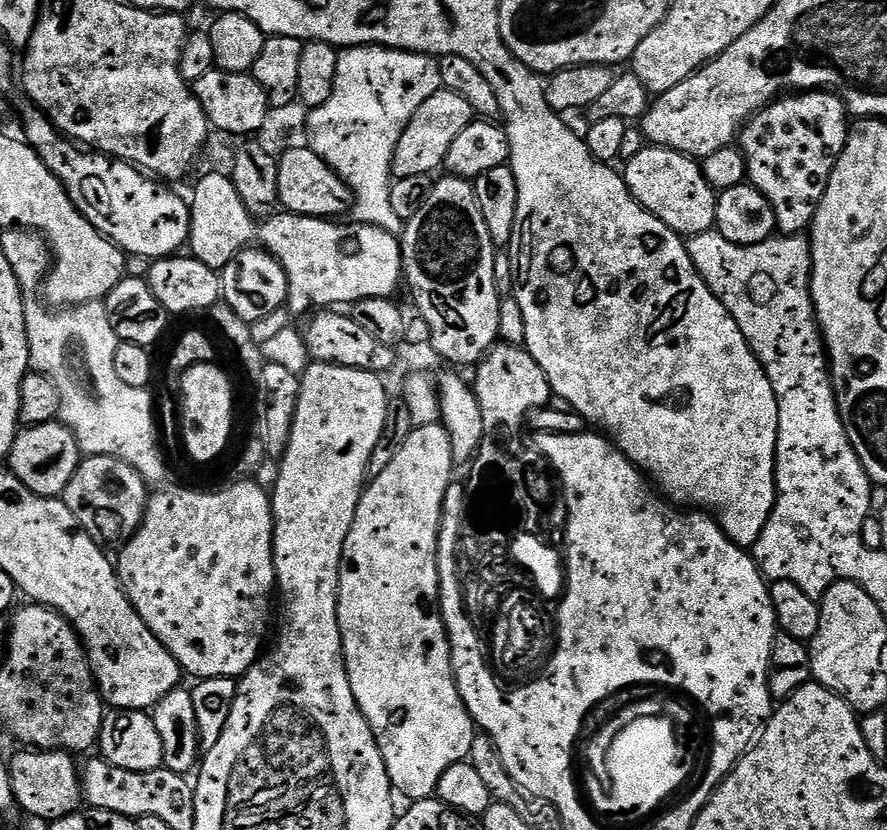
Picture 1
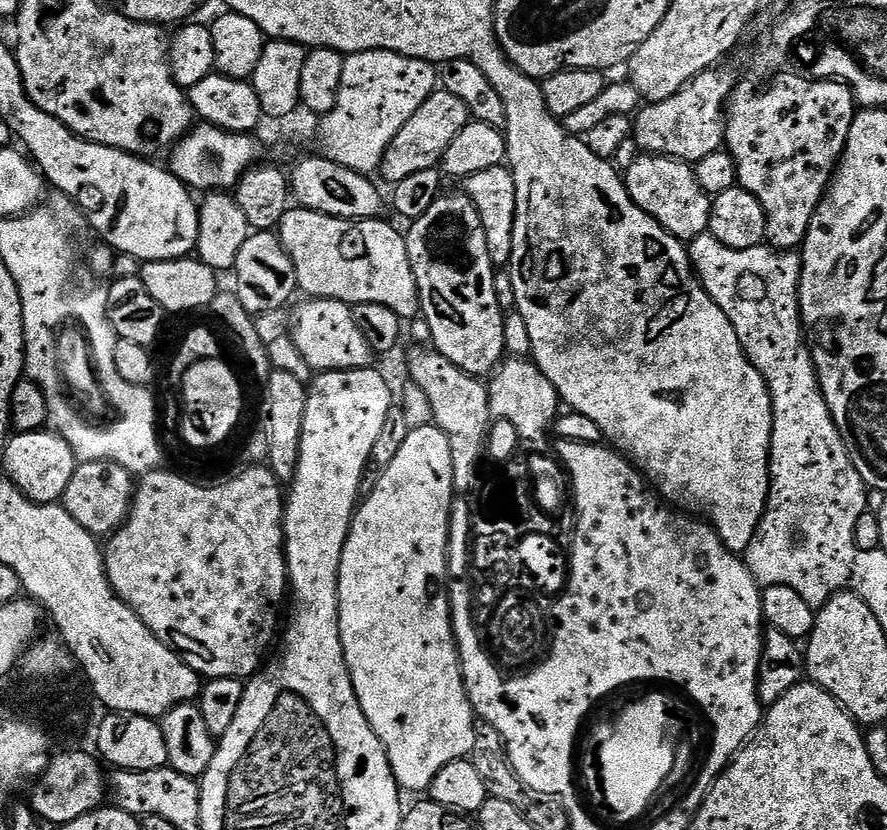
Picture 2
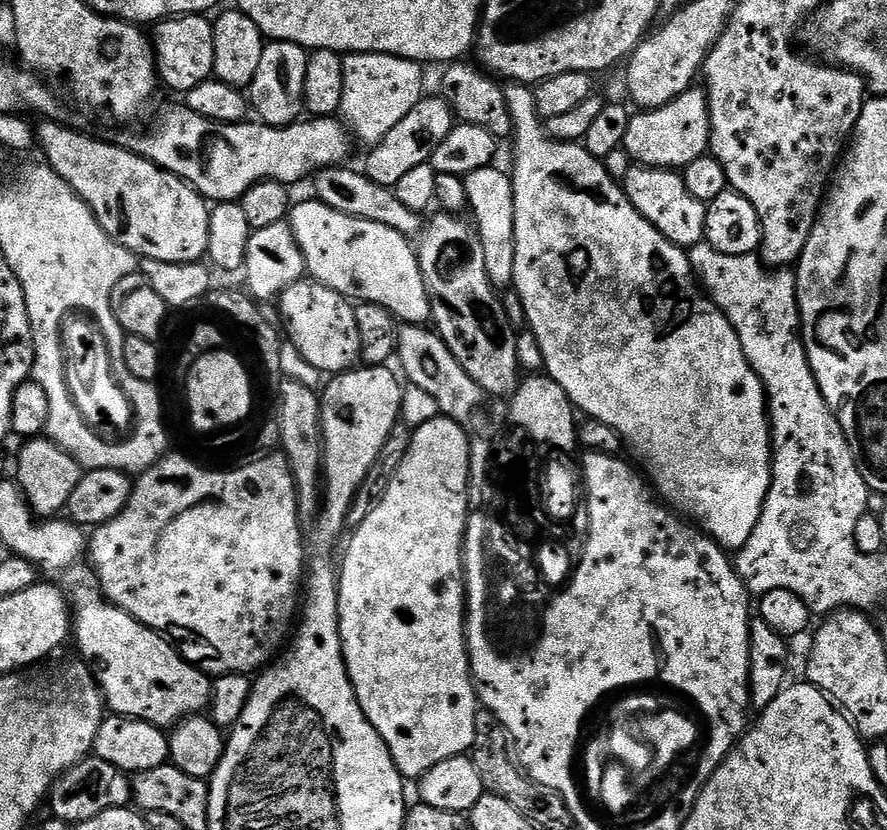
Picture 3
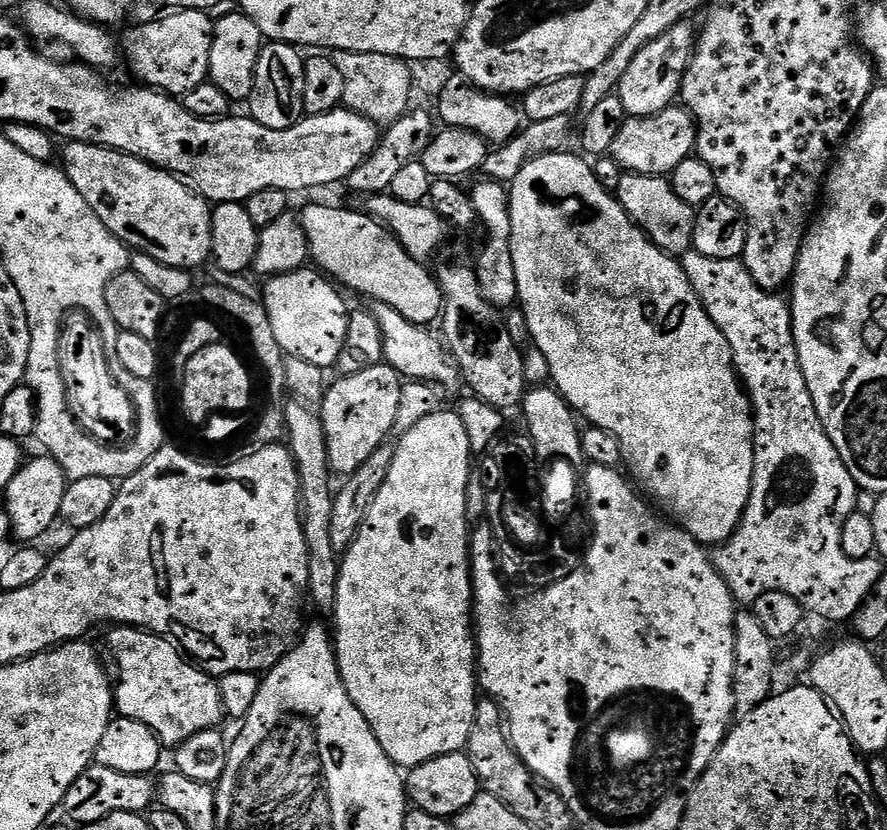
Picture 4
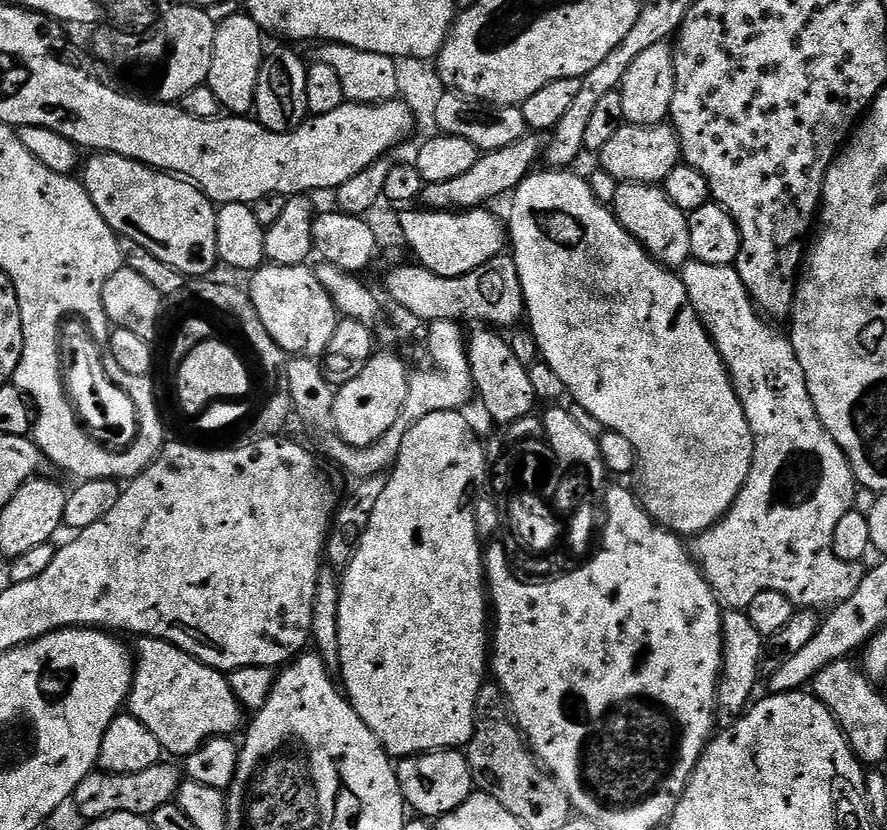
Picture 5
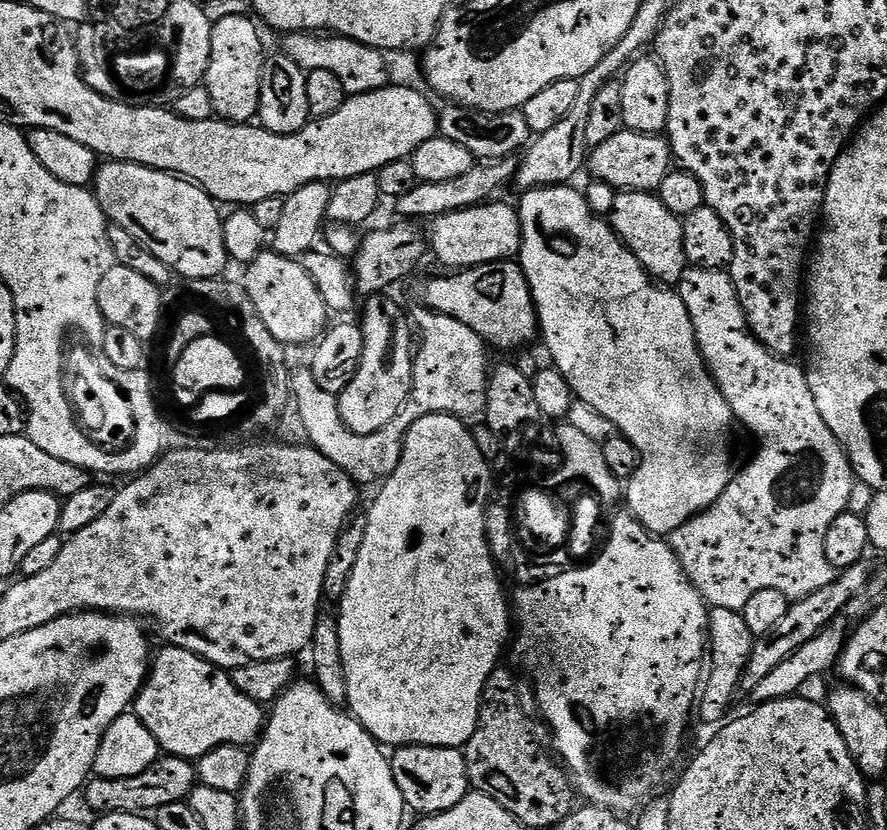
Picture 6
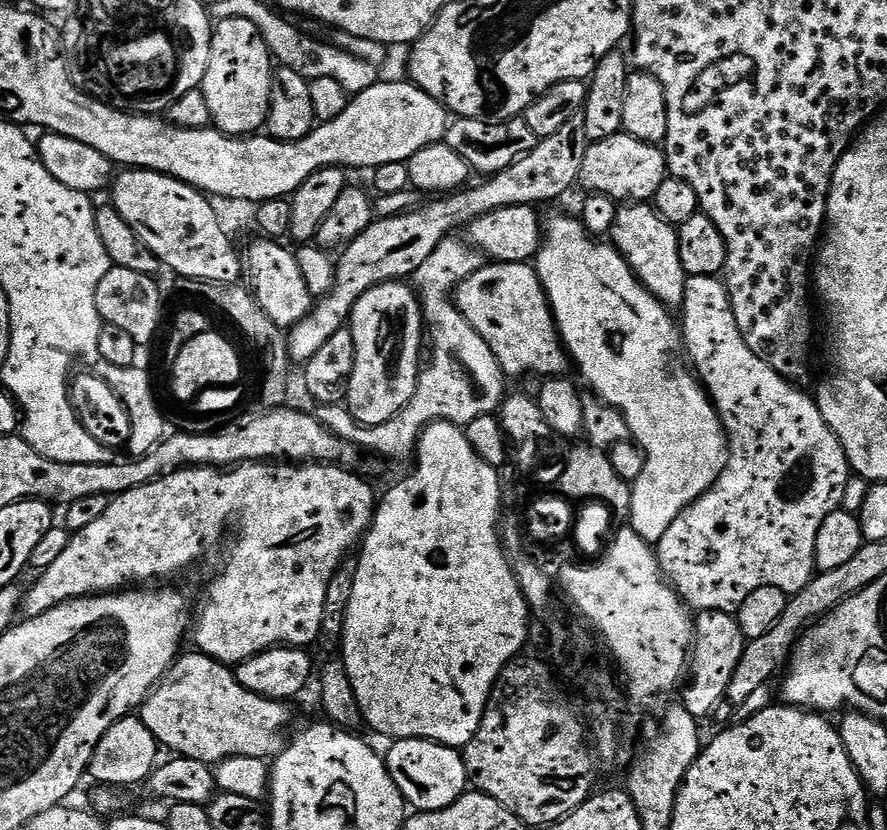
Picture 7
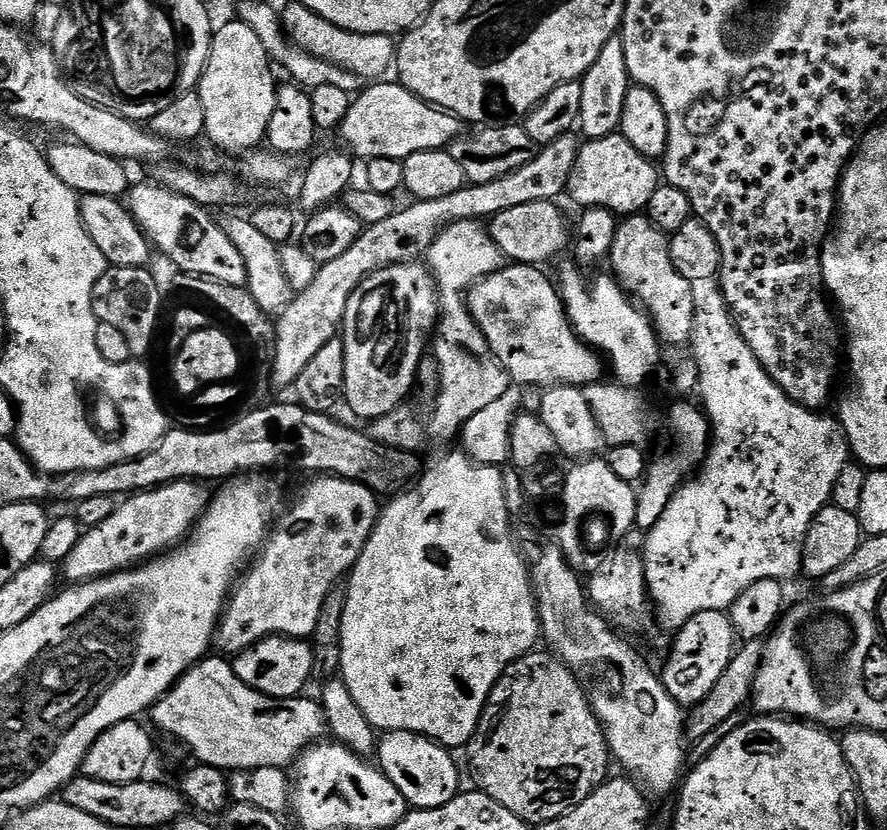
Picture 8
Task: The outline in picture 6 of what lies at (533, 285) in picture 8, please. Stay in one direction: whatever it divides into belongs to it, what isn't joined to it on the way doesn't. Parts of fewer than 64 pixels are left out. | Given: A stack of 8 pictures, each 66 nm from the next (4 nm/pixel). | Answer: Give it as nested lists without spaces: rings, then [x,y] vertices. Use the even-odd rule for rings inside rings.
[[[515,259],[479,264],[476,268],[465,268],[459,274],[444,275],[448,276],[440,276],[424,288],[423,303],[433,312],[460,319],[493,349],[523,350],[532,344],[532,339],[537,339],[536,304],[532,301],[532,291],[524,271]]]

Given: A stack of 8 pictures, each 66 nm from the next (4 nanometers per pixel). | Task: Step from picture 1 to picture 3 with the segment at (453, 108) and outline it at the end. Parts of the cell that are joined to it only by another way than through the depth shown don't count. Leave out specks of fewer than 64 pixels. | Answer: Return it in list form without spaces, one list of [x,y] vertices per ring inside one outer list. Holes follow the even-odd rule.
[[[436,94],[430,96],[420,99],[414,110],[410,110],[410,114],[406,114],[406,118],[402,118],[402,122],[398,122],[398,126],[390,130],[390,134],[386,134],[379,142],[371,145],[369,152],[372,153],[365,158],[362,165],[362,171],[370,178],[370,182],[383,188],[395,189],[398,181],[409,170],[429,163],[434,150],[442,146],[442,138],[446,138],[446,134],[450,134],[454,126],[454,117],[450,106],[443,98]]]

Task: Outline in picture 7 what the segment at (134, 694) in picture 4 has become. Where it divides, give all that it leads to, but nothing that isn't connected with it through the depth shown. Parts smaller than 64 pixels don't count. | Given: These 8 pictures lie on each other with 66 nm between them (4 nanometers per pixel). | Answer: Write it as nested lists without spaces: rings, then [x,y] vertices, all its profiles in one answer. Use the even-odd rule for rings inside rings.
[[[199,650],[191,651],[185,651],[177,659],[138,709],[140,721],[146,726],[146,730],[150,730],[150,734],[154,734],[157,745],[164,747],[165,744],[170,750],[169,753],[194,758],[213,766],[231,756],[259,760],[279,756],[286,743],[284,731],[292,720],[289,705],[283,700],[268,700],[246,690],[246,686],[238,682],[235,671],[229,665],[220,664]]]

